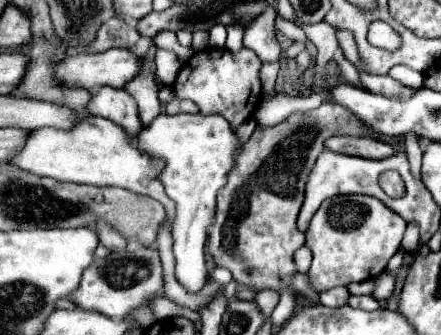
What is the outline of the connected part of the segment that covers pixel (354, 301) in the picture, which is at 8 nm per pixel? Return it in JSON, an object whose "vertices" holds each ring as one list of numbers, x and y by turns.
{"vertices":[[353,295,349,297,349,305,355,309,365,309,365,311,377,311,381,309,381,303,375,297,367,297,367,295]]}

